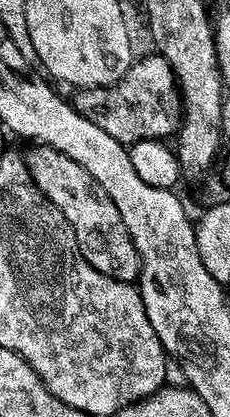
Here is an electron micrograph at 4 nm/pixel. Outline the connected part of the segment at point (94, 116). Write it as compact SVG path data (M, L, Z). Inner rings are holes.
M155 53L136 58L125 73L108 86L78 88L71 97L75 111L87 120L104 129L118 143L129 147L145 139L163 139L167 136L165 119L155 115L155 91L170 81L171 73L166 64L161 63L160 56ZM159 64L159 65L158 65Z

